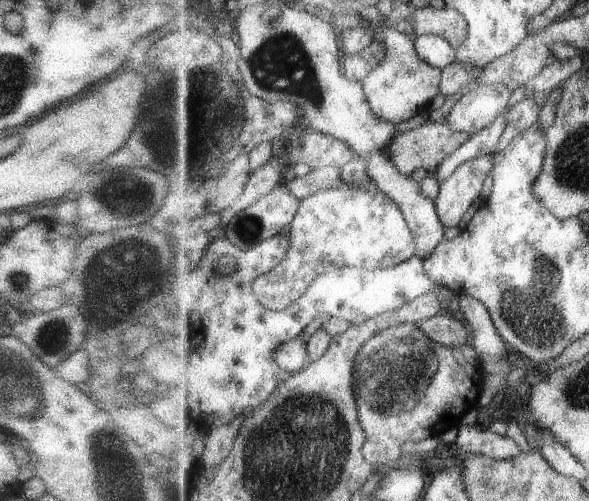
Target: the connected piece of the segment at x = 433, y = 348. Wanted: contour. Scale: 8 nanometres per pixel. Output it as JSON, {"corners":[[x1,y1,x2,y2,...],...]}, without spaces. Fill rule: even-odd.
{"corners":[[402,323,371,338,357,356,355,377,360,420,368,437,363,453,378,470,399,467,406,461,404,445,442,436,447,430,460,427,466,414,476,409,476,399,486,385,479,350,471,341,456,348,444,346,430,338,418,323]]}

